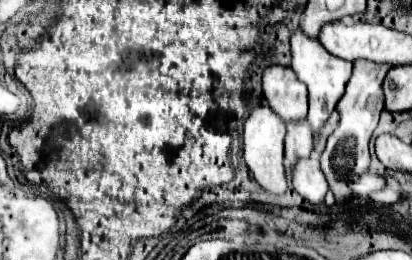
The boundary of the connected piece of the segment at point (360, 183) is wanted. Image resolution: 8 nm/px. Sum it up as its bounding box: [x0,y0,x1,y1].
[352,172,386,196]

